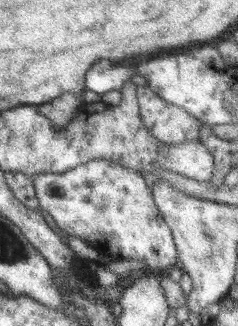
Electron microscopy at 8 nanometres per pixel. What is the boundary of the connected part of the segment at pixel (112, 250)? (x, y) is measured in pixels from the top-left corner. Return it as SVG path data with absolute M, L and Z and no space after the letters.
M97 159L81 164L63 174L39 174L32 180L40 209L44 213L49 213L57 226L69 236L85 241L89 247L91 245L98 252L109 255L115 261L122 259L141 261L145 263L144 268L151 275L167 274L179 265L171 230L153 203L152 190L147 186L141 173L115 161Z

